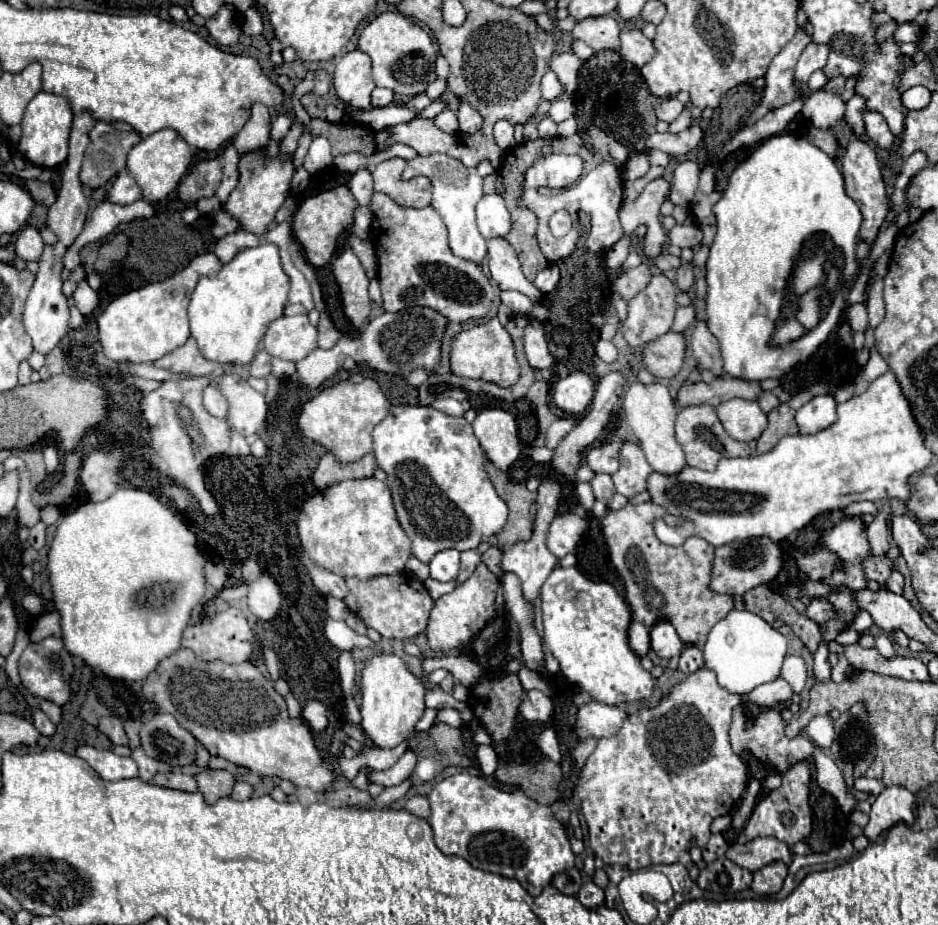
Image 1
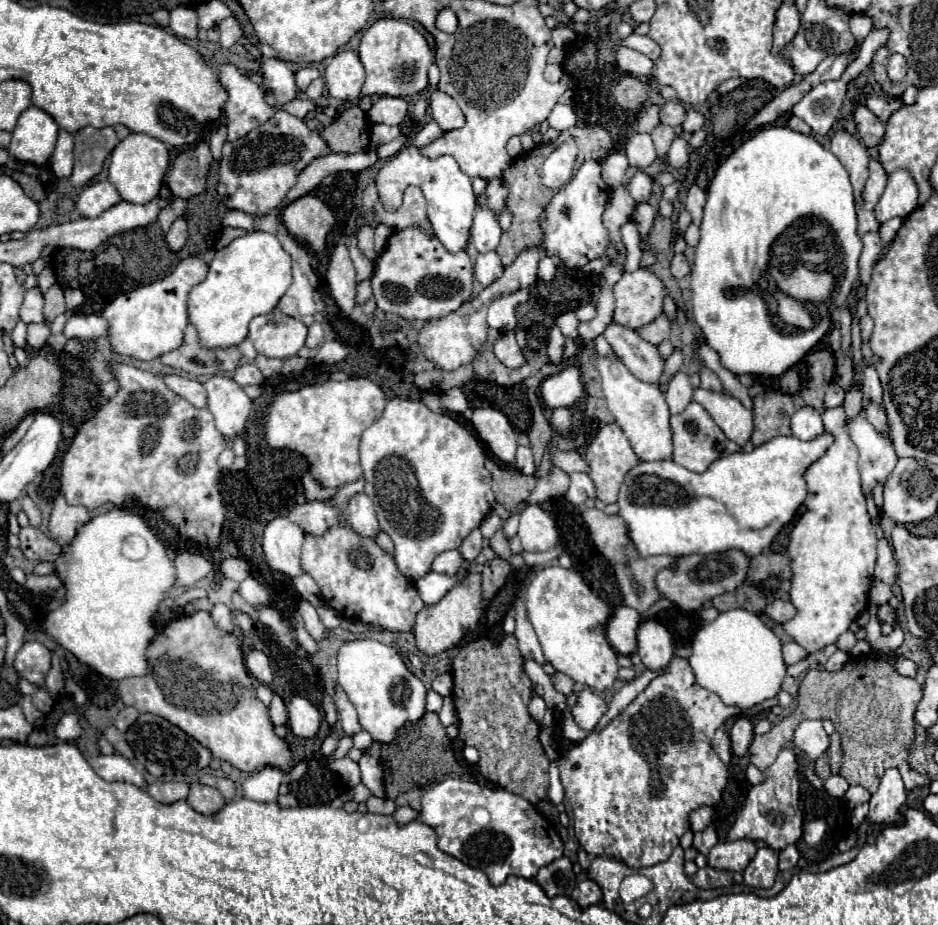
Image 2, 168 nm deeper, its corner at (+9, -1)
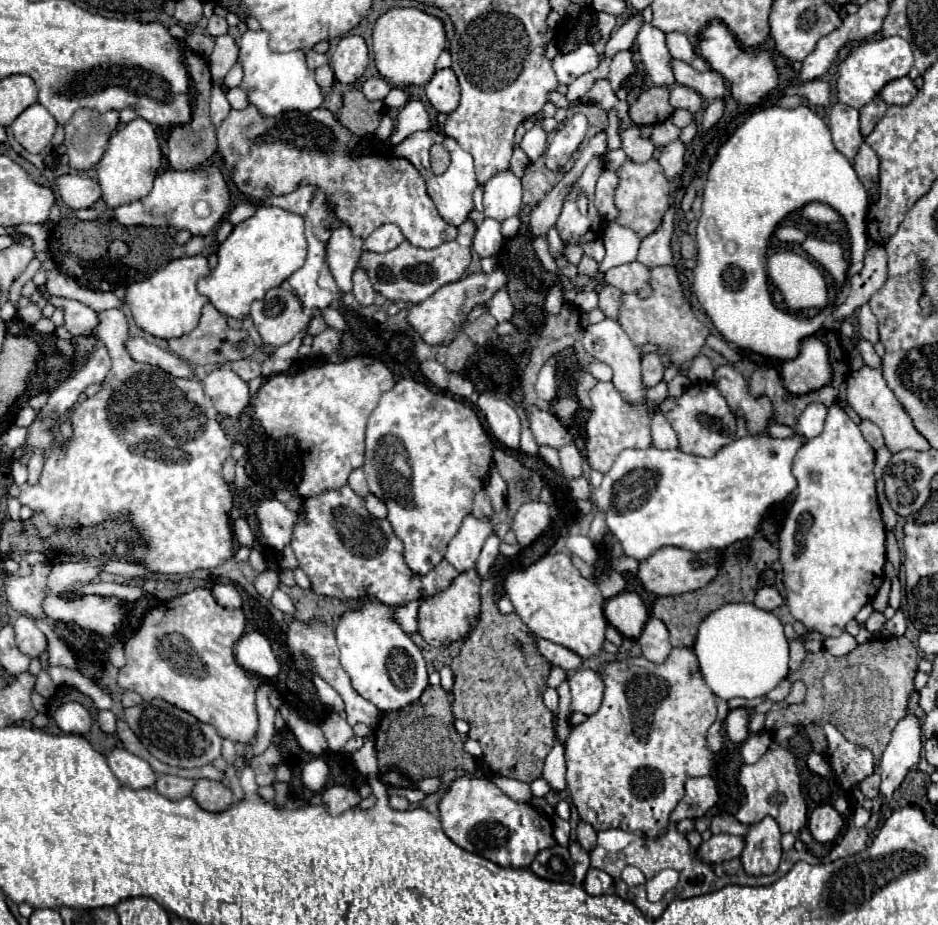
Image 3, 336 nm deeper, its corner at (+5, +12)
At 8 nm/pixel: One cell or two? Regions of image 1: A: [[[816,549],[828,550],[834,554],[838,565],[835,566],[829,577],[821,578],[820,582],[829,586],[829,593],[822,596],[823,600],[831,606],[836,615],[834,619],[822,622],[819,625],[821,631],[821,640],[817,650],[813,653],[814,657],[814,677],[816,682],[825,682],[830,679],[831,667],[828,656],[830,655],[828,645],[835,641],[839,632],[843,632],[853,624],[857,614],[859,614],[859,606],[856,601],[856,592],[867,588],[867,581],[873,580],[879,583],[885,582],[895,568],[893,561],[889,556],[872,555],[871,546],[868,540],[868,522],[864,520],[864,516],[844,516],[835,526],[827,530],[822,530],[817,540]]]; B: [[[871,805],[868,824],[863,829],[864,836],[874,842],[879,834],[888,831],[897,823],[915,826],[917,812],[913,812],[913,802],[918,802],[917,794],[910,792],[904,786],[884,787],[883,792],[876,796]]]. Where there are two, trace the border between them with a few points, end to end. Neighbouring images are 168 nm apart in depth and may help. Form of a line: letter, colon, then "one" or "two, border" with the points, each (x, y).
A: two, border (872, 555), (863, 562), (864, 575), (868, 579)
B: one

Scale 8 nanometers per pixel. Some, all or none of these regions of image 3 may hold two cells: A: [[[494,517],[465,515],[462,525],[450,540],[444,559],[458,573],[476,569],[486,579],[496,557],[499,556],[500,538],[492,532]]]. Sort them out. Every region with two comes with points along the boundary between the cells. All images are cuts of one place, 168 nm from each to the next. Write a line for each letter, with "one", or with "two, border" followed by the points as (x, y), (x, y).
A: two, border (492, 532), (484, 540), (475, 568)

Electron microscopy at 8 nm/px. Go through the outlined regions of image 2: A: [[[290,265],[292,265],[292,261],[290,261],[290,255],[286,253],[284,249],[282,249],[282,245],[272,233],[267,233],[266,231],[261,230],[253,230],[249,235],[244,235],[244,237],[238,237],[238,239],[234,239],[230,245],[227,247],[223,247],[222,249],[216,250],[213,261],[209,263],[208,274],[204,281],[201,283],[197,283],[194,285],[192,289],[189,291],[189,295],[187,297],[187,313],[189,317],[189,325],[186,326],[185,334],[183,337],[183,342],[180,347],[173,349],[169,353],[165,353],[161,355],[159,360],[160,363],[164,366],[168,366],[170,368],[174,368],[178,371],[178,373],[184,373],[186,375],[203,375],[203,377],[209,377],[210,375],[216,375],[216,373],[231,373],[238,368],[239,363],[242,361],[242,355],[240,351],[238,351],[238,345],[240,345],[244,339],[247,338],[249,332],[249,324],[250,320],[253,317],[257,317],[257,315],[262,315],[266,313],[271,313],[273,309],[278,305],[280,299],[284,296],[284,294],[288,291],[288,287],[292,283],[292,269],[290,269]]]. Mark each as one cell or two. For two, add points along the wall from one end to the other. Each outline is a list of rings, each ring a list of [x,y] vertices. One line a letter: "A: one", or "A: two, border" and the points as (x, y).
A: two, border (189, 324), (195, 328), (198, 342), (204, 349), (226, 349), (230, 346), (236, 346)

